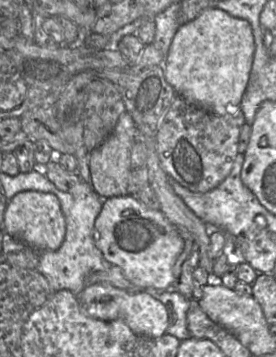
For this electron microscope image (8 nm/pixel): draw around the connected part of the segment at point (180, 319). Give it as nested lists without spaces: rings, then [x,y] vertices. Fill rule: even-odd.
[[[173,288],[158,291],[155,296],[167,308],[169,324],[166,334],[175,336],[179,341],[189,338],[187,311],[190,307],[191,299],[183,296]]]

